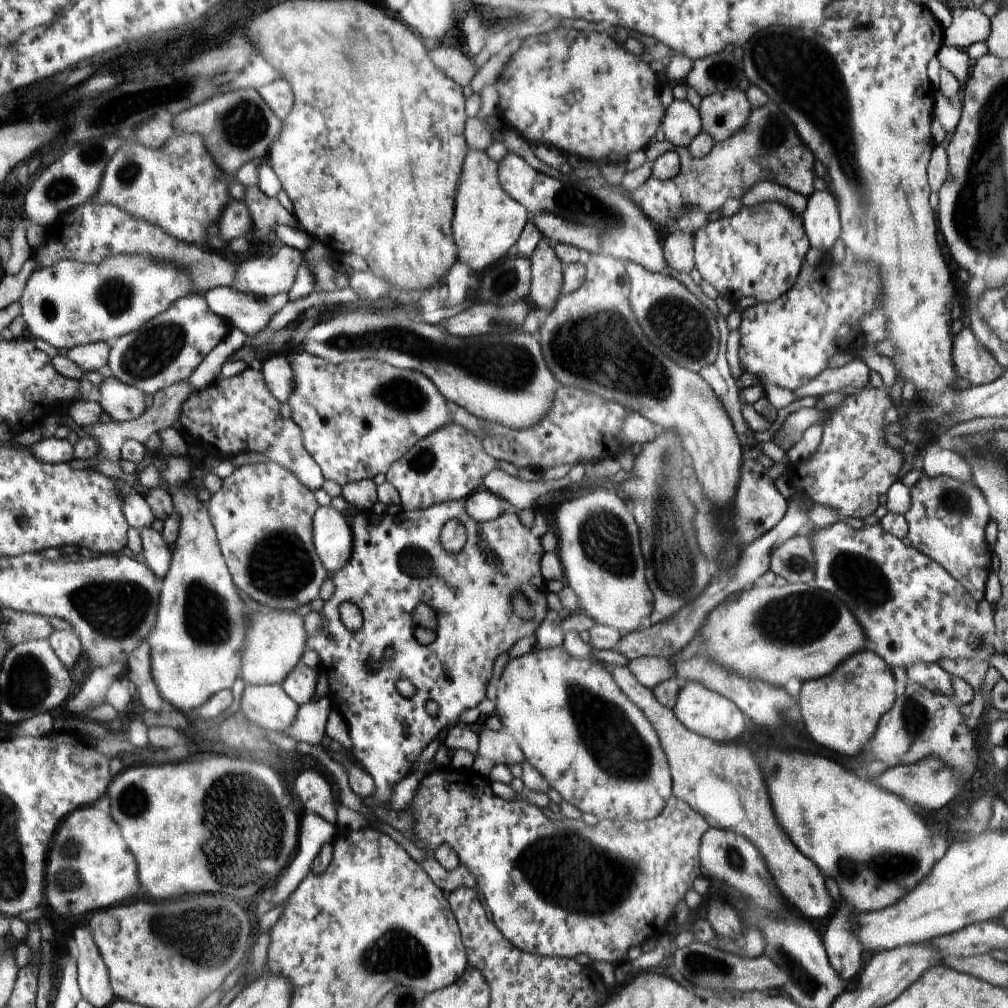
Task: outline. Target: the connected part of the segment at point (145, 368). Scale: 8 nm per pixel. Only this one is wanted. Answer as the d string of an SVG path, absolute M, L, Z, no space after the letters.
M205 295L186 296L140 330L113 341L110 373L126 384L138 387L152 399L169 386L188 382L208 354L222 344L233 329L231 320L216 314Z

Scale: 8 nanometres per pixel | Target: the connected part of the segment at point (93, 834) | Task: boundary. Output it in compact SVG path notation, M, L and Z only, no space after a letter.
M98 806L76 810L54 838L50 850L46 905L64 916L78 916L132 900L140 890L138 860L114 816Z

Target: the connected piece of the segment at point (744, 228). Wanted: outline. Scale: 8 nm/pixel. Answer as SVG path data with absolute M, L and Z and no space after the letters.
M762 202L762 204L756 204L756 206L746 206L742 205L742 208L732 216L729 217L720 217L716 221L710 221L708 224L704 225L704 228L700 228L698 232L694 235L694 264L696 270L700 272L702 280L712 284L716 290L718 290L721 296L726 296L728 300L732 300L732 303L735 306L741 306L747 302L772 302L776 301L786 294L792 286L797 282L797 278L801 274L802 266L805 264L806 252L810 248L809 237L805 231L805 225L802 222L801 216L794 216L794 212L778 202Z

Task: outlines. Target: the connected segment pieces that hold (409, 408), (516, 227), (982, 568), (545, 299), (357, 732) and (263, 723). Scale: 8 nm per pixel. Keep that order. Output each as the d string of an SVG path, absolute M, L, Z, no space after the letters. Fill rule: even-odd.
M298 350L289 358L294 374L294 390L288 397L291 419L300 426L304 446L318 464L326 480L344 486L376 474L386 474L398 460L405 456L421 438L441 429L444 425L458 424L481 438L485 425L481 418L470 414L465 407L446 399L432 379L420 371L404 370L376 359L354 360L334 364L317 355Z
M469 150L462 186L458 190L453 231L458 250L461 251L461 262L470 266L473 272L482 272L484 268L498 262L529 224L525 206L502 187L499 170L499 164L485 151Z
M921 474L909 490L912 504L903 515L908 524L907 537L911 546L929 555L934 562L941 563L978 603L984 601L992 560L992 552L984 536L992 512L988 512L989 504L984 500L984 492L973 481L962 482L948 475L928 478L926 474Z
M542 237L530 257L532 286L528 300L534 308L542 310L550 310L549 306L556 304L563 294L564 265L548 243L549 240Z
M464 499L455 500L454 502L443 502L429 509L418 509L413 511L396 509L389 513L384 513L382 515L374 513L372 510L358 511L352 510L349 514L350 520L352 520L353 534L356 536L356 544L353 545L353 556L349 564L345 566L344 569L338 570L334 573L332 577L332 582L335 584L335 592L332 594L330 599L324 603L323 608L320 610L325 618L322 629L315 634L311 634L308 639L308 645L310 650L314 650L319 655L320 664L316 667L315 671L319 676L326 675L329 678L329 686L331 699L334 701L335 709L341 713L343 719L346 720L348 738L350 738L349 744L352 745L352 750L349 756L352 760L360 765L372 778L372 795L376 796L380 808L382 804L388 804L390 798L392 798L392 790L394 790L394 784L400 782L404 776L408 776L410 772L410 766L416 762L421 756L421 752L426 748L428 742L432 742L444 728L448 726L456 726L460 721L460 716L466 708L474 708L478 702L482 702L486 698L486 684L490 680L490 672L494 668L494 660L508 652L520 638L524 636L530 636L536 632L536 628L540 626L540 622L546 618L548 614L548 604L546 604L546 582L544 578L540 576L540 558L544 554L544 547L542 546L540 538L544 532L548 532L548 522L546 518L538 512L538 514L533 514L530 517L526 517L517 511L506 511L502 516L498 516L496 520L489 520L488 522L478 522L477 520L470 518L468 511L465 509ZM448 520L458 520L466 530L467 540L464 547L458 554L446 553L446 550L442 547L440 543L440 532L442 532L442 527ZM488 554L492 554L494 558L488 560ZM514 592L522 592L530 606L532 606L532 620L522 620L516 616L516 612L512 610L512 594ZM344 602L352 602L356 604L358 608L361 609L362 618L364 620L363 627L360 630L348 630L346 626L340 620L340 604ZM418 604L428 604L436 616L436 622L439 622L439 626L436 626L436 639L431 644L420 644L416 637L413 635L413 622L412 622L412 612ZM408 679L412 685L415 687L415 693L412 697L402 696L398 690L396 690L396 684L398 680ZM429 701L435 702L439 707L439 712L436 717L432 717L427 712L427 703Z
M279 684L247 686L240 700L246 720L267 731L286 732L298 716L298 704Z

